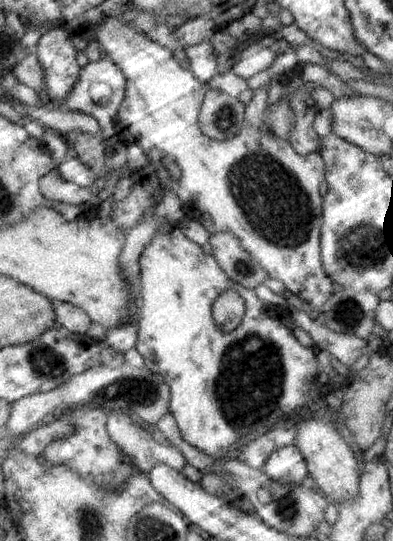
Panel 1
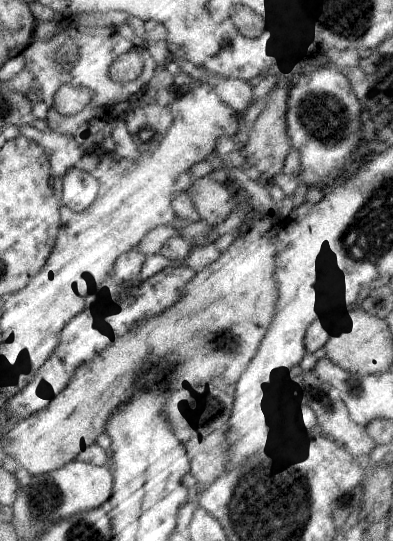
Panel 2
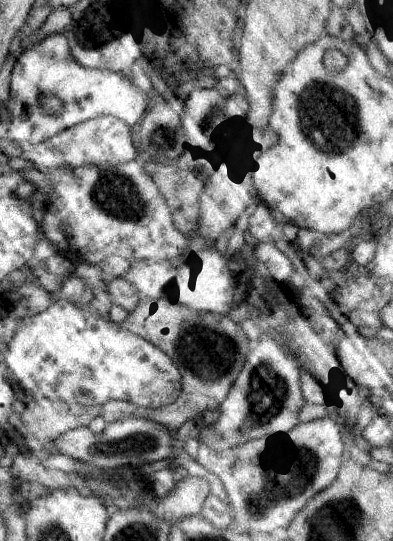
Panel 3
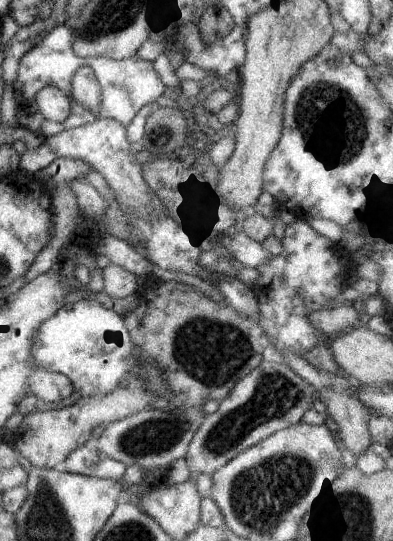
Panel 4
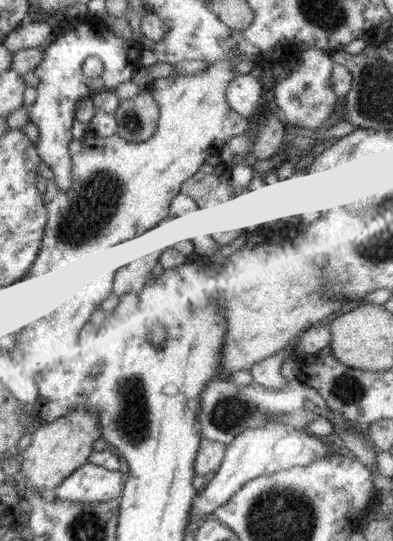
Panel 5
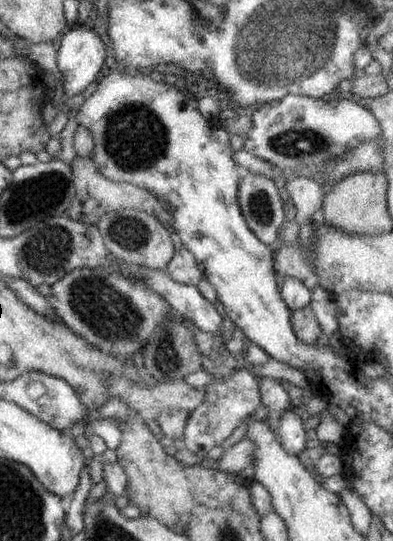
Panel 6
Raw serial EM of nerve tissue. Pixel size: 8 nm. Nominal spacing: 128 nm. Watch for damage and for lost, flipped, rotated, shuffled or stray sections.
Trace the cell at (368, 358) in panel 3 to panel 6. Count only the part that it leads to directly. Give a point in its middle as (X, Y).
(357, 205)

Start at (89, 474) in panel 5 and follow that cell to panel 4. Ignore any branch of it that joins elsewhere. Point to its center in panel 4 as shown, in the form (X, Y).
(64, 511)

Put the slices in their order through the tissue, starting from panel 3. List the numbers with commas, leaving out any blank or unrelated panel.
3, 4, 2, 5, 1, 6

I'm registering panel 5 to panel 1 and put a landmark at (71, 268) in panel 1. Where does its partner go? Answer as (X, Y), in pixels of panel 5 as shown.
(308, 288)

